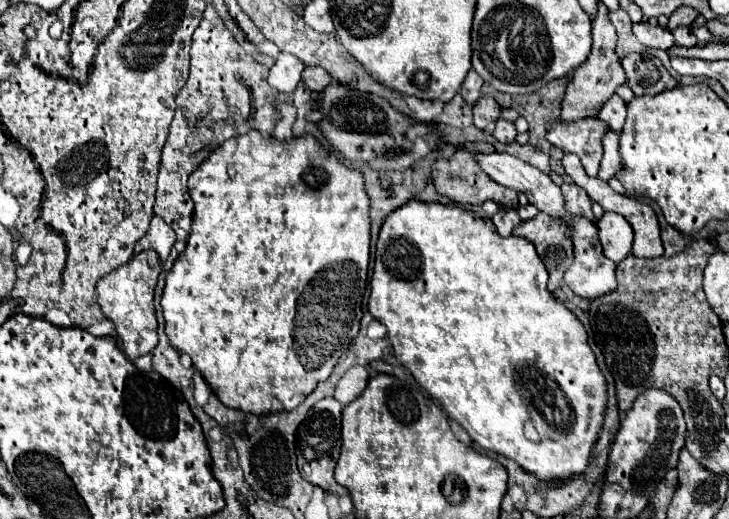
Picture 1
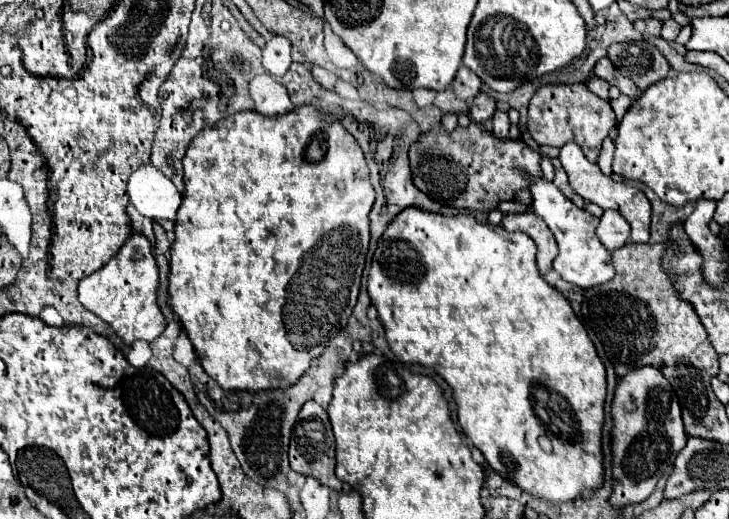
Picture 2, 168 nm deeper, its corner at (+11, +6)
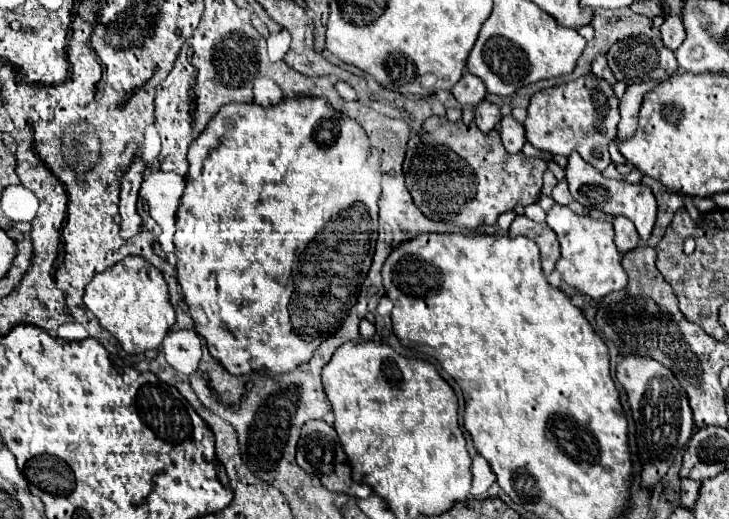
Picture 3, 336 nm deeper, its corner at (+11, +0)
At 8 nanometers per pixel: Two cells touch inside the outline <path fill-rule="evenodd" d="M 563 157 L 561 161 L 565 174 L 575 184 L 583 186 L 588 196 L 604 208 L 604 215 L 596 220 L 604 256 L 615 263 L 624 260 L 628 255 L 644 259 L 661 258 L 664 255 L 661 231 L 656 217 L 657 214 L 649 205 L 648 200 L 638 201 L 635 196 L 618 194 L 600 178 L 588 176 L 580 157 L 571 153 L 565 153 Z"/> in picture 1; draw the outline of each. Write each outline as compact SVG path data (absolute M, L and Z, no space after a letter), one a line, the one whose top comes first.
M565 153L564 158L561 159L564 166L565 174L567 174L575 184L579 184L584 187L588 196L594 200L594 202L600 204L605 212L615 212L621 214L628 220L634 231L633 248L631 255L635 258L661 258L664 255L663 242L661 240L661 231L658 224L658 218L656 212L649 205L648 200L638 201L635 196L622 195L615 192L614 189L600 180L598 177L588 176L580 157L575 154Z
M605 212L596 221L599 229L599 240L606 258L619 263L631 255L634 231L624 216L615 212Z

